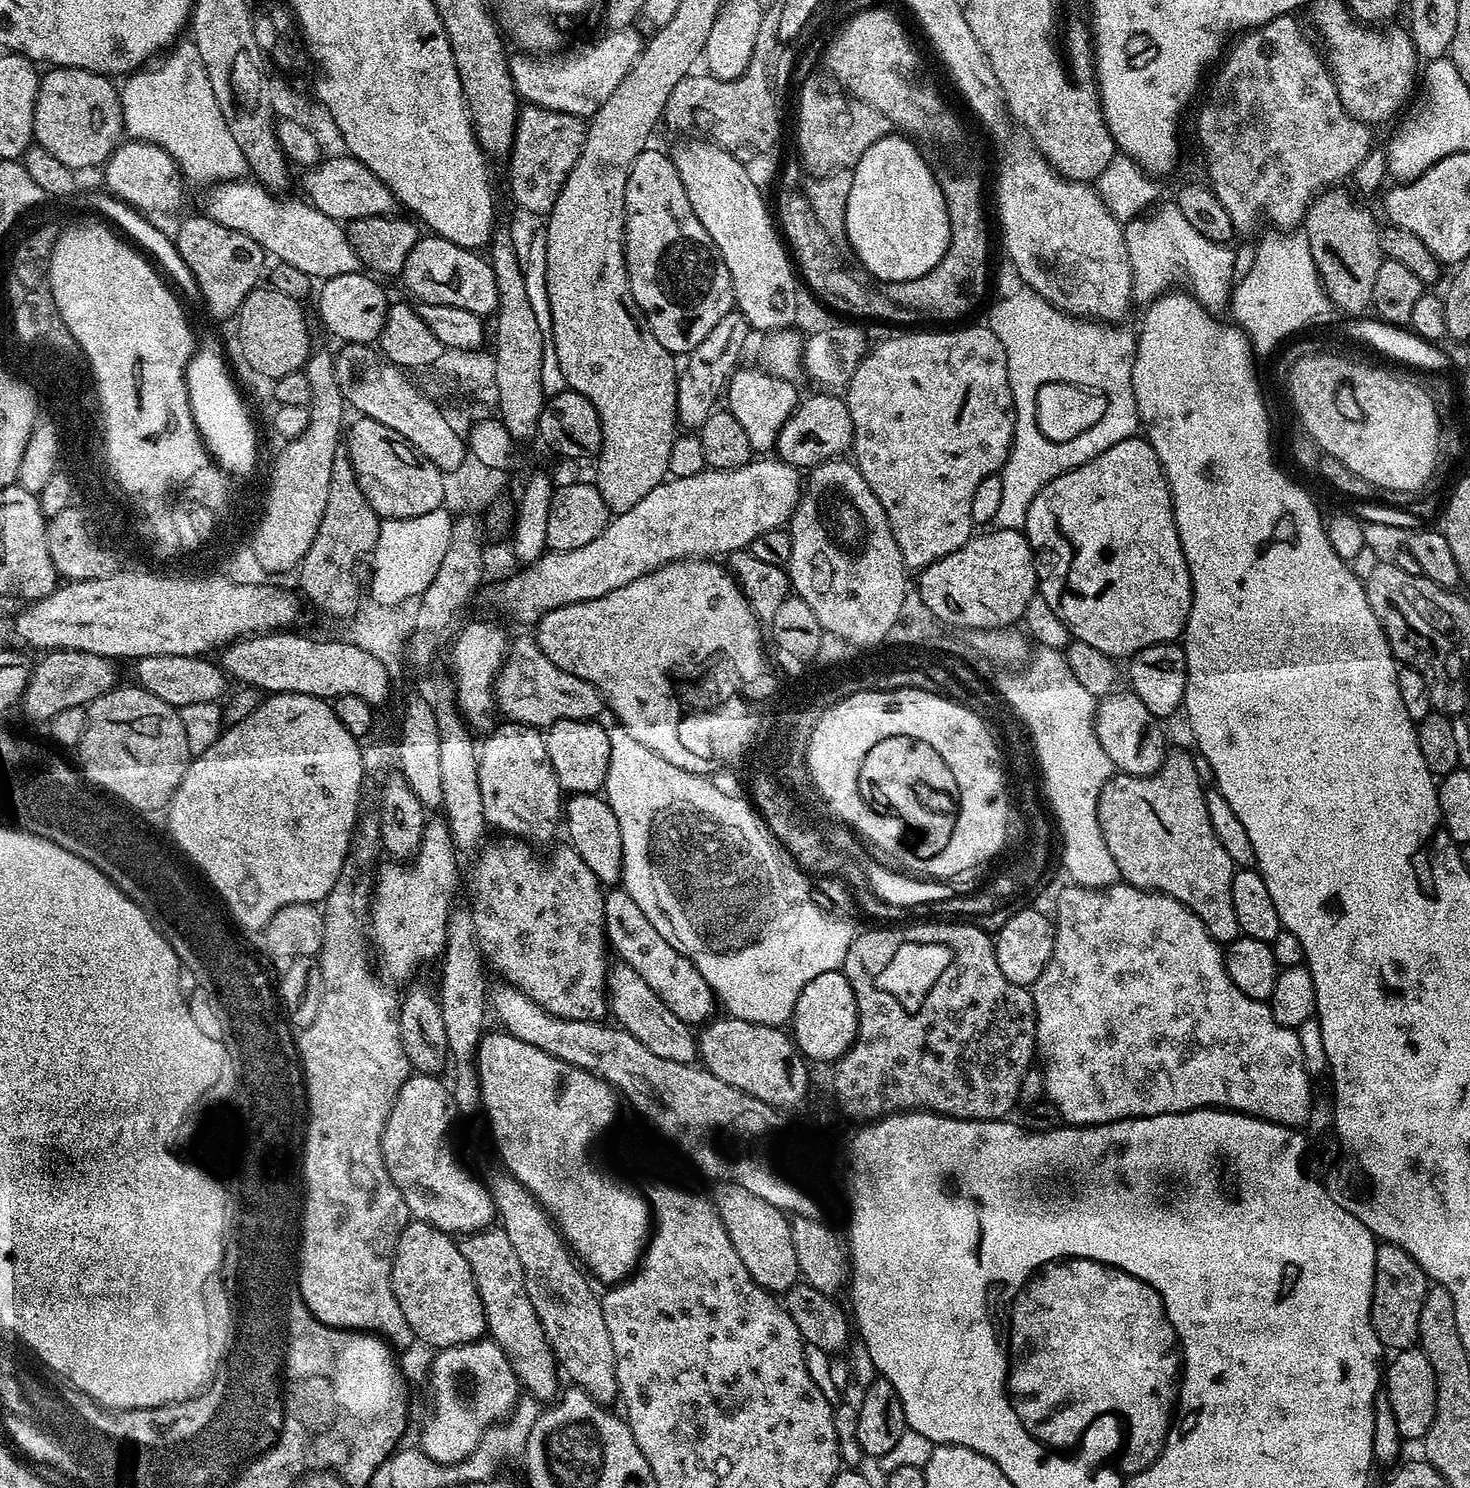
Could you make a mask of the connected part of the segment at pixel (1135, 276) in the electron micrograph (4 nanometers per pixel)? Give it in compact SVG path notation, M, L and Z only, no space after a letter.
M1174 202L1159 206L1129 220L1123 227L1124 241L1131 264L1133 299L1137 303L1149 304L1174 287L1183 286L1208 312L1215 316L1219 315L1220 311L1223 309L1225 311L1231 303L1235 285L1232 278L1234 250L1229 245L1211 242L1204 234L1195 230Z

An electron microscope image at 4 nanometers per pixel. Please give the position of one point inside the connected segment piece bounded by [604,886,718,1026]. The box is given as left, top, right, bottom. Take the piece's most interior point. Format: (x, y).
(675, 979)

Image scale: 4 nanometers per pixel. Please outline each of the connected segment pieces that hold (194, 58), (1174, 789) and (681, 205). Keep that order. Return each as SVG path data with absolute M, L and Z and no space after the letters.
M183 40L156 62L161 64L137 70L123 81L124 85L119 85L124 132L131 139L145 140L166 150L189 181L223 182L243 177L244 155L238 150L238 142L234 142L234 134L230 134L230 126L226 126L226 118L222 118L222 110L218 110L206 66L195 43Z
M1169 751L1164 757L1163 766L1152 776L1113 775L1098 798L1098 822L1123 883L1146 888L1150 892L1165 892L1170 898L1182 902L1200 919L1202 926L1206 926L1217 944L1227 946L1242 935L1232 901L1234 865L1230 854L1222 850L1218 834L1214 834L1210 826L1210 814L1204 801L1206 788L1200 785L1200 772L1192 761L1193 753L1189 752Z
M645 150L634 158L634 166L628 175L626 190L624 191L624 261L628 267L628 288L632 292L632 303L638 309L639 315L646 321L646 326L666 346L666 350L673 354L689 354L702 342L706 334L714 329L718 320L734 308L732 299L732 283L730 282L730 270L726 270L726 262L722 262L720 251L714 246L710 234L706 234L706 226L698 222L698 214L694 214L694 206L690 206L690 198L686 198L686 186L682 186L682 178L678 178L678 170L674 166L671 155Z

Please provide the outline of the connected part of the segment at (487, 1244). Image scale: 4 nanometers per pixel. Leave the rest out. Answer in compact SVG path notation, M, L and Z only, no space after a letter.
M493 1226L465 1235L459 1246L470 1264L473 1279L485 1310L487 1333L508 1356L521 1387L541 1403L549 1403L559 1395L558 1363L546 1333L530 1300L520 1257L507 1232Z

